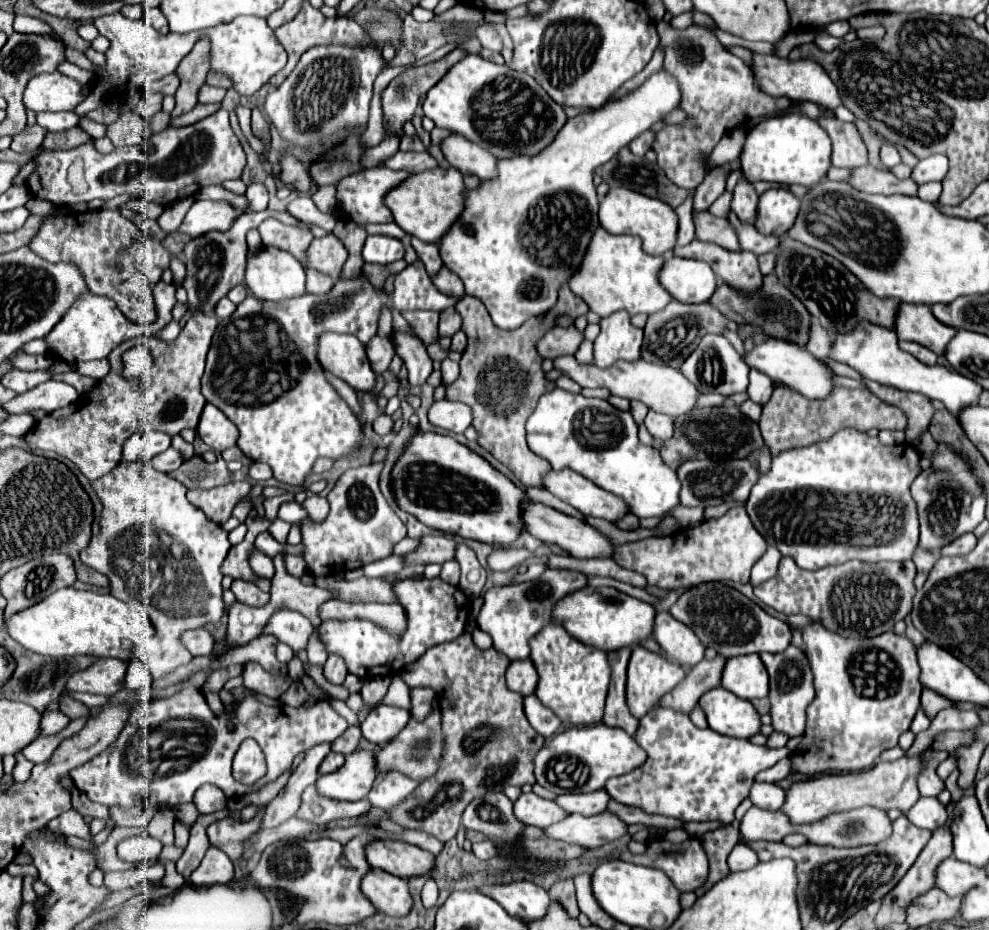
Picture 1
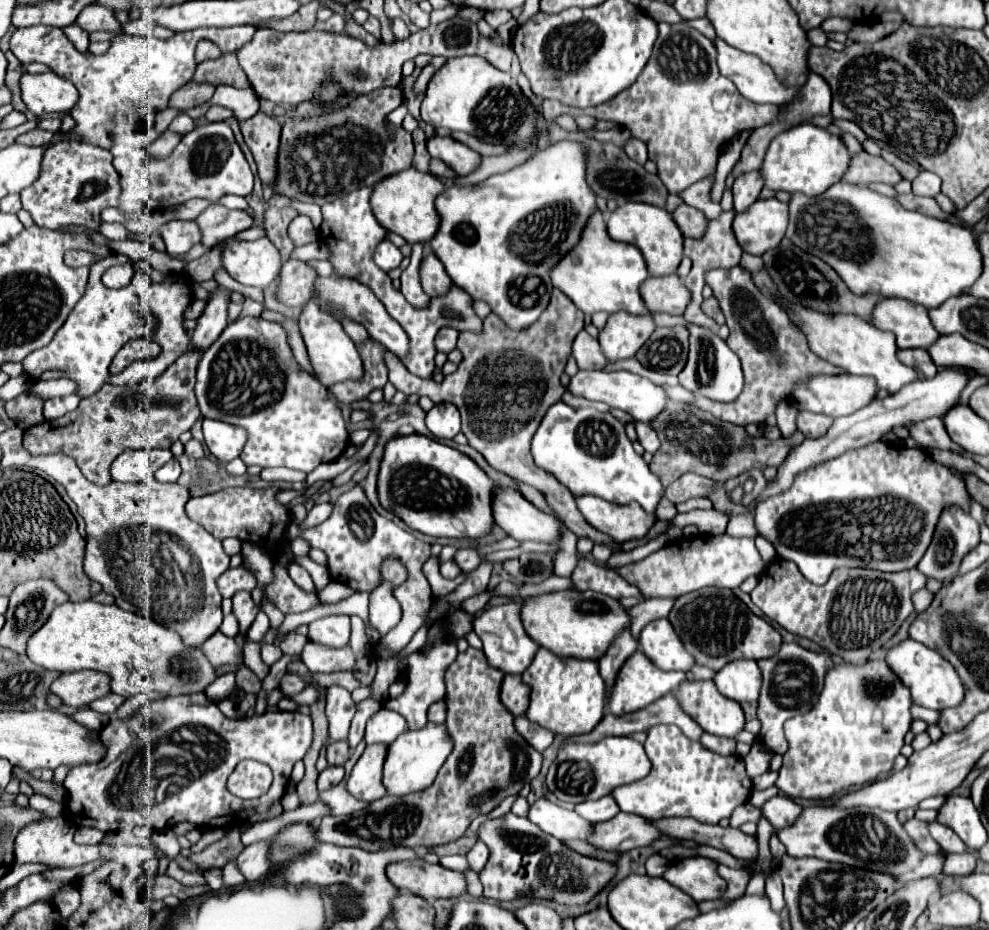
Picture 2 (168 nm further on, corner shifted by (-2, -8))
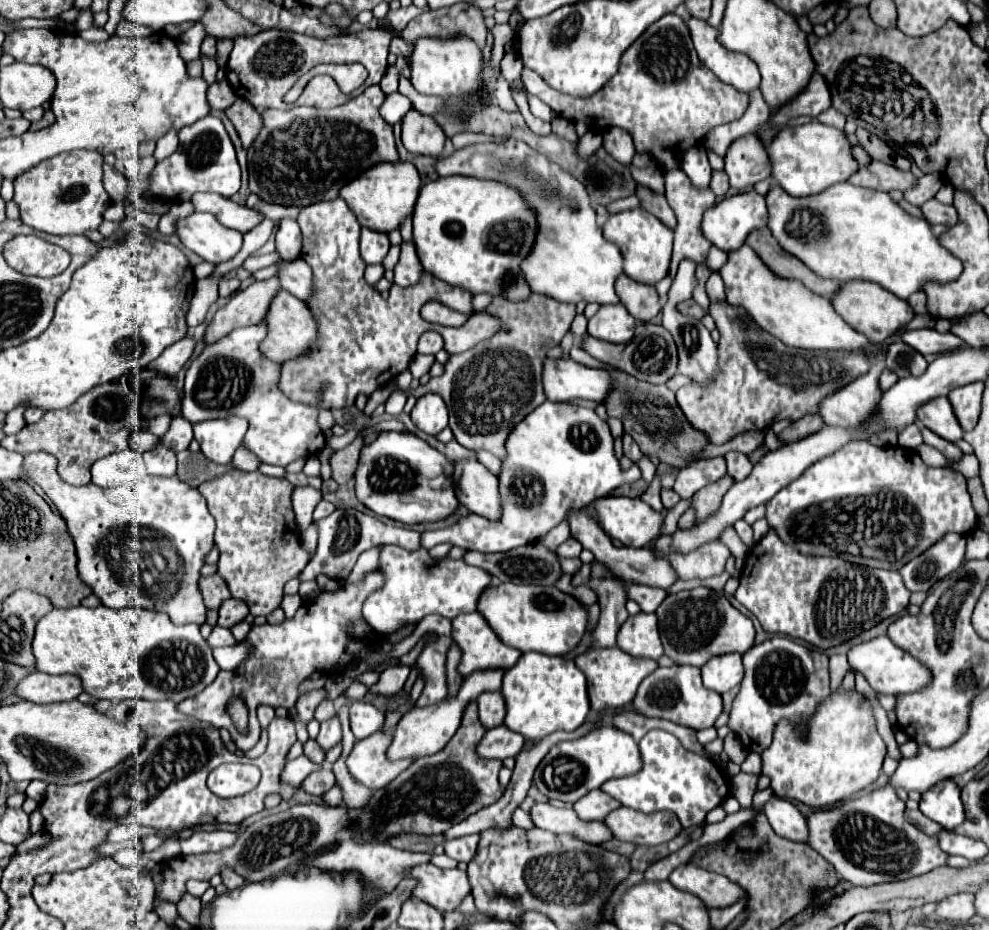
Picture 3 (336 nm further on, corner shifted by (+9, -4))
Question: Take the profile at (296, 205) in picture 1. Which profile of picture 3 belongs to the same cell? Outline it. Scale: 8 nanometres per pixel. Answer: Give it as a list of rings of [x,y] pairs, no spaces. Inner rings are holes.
[[[280,220],[278,230],[276,230],[276,252],[284,260],[294,260],[300,258],[302,250],[302,234],[300,226],[296,220]]]

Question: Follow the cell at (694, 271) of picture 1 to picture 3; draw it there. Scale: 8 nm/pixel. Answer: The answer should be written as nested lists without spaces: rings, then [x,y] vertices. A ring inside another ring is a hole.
[[[620,274],[616,278],[616,294],[636,320],[648,322],[660,312],[660,298],[656,294],[656,288],[634,282],[626,274]]]

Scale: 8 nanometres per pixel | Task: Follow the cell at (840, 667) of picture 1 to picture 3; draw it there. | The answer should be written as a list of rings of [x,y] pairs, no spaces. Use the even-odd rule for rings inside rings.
[[[856,690],[832,692],[830,698],[824,704],[820,704],[818,712],[812,716],[806,728],[806,732],[798,732],[796,736],[792,724],[782,720],[774,732],[772,744],[762,752],[762,774],[770,776],[770,786],[776,796],[798,800],[810,808],[826,808],[858,794],[860,790],[872,786],[878,780],[882,760],[886,756],[886,744],[876,732],[876,720],[866,698],[860,696]]]

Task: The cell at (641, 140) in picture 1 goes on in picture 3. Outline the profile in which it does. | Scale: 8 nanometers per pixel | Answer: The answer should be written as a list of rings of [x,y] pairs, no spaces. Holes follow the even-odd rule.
[[[608,128],[604,132],[604,148],[614,160],[620,160],[622,164],[630,164],[636,152],[632,136],[622,128]]]

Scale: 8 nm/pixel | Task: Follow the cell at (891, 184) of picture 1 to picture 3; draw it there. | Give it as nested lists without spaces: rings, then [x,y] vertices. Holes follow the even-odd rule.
[[[936,198],[924,202],[920,208],[922,208],[922,212],[924,212],[924,216],[926,216],[926,220],[930,224],[944,224],[944,226],[952,228],[956,224],[956,220],[958,220],[956,208],[940,204]]]

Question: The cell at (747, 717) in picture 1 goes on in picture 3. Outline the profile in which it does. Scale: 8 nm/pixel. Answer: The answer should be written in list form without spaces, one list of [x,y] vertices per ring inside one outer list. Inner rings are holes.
[[[670,666],[670,668],[656,668],[656,672],[652,672],[642,680],[632,700],[632,708],[636,708],[636,712],[644,716],[664,718],[680,726],[702,730],[702,728],[714,726],[716,718],[722,714],[722,698],[720,694],[702,686],[700,668]]]

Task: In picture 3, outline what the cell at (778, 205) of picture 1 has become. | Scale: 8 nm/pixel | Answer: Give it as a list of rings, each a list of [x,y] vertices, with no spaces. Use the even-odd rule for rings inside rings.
[[[754,190],[744,192],[744,194],[736,194],[736,196],[728,196],[722,202],[714,204],[714,208],[708,208],[708,212],[704,212],[704,220],[702,220],[702,232],[704,236],[720,250],[730,252],[736,250],[744,244],[746,236],[756,230],[766,226],[768,222],[768,210],[766,210],[766,200],[764,196],[756,194]]]

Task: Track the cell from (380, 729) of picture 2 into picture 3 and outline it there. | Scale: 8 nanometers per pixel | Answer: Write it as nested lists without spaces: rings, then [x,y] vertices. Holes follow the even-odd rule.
[[[356,702],[350,706],[350,728],[358,740],[382,730],[382,724],[384,724],[384,714],[374,706],[364,702]]]

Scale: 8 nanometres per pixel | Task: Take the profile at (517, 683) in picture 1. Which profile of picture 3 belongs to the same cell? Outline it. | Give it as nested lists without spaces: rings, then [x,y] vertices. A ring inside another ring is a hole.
[[[484,692],[478,696],[478,718],[484,728],[496,728],[502,724],[506,714],[504,698],[500,692]]]

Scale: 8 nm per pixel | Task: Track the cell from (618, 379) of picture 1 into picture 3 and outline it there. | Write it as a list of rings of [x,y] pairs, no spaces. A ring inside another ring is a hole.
[[[546,358],[542,384],[550,402],[566,402],[574,398],[602,402],[612,386],[612,380],[606,370],[588,368],[570,358]]]

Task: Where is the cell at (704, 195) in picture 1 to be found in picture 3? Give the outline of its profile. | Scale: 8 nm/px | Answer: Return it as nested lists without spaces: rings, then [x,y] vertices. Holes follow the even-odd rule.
[[[814,72],[808,88],[798,94],[792,102],[788,102],[784,108],[780,108],[778,112],[772,112],[770,120],[776,126],[784,126],[788,120],[796,118],[796,116],[810,116],[816,118],[820,112],[830,108],[830,92],[828,92],[828,84],[824,80],[824,76],[820,76],[820,72]]]

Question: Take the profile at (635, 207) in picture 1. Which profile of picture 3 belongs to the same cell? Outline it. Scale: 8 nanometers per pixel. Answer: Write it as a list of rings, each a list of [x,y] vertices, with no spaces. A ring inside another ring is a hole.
[[[642,208],[612,214],[604,224],[604,238],[616,244],[624,258],[624,274],[640,284],[654,286],[668,274],[672,258],[672,230]]]

